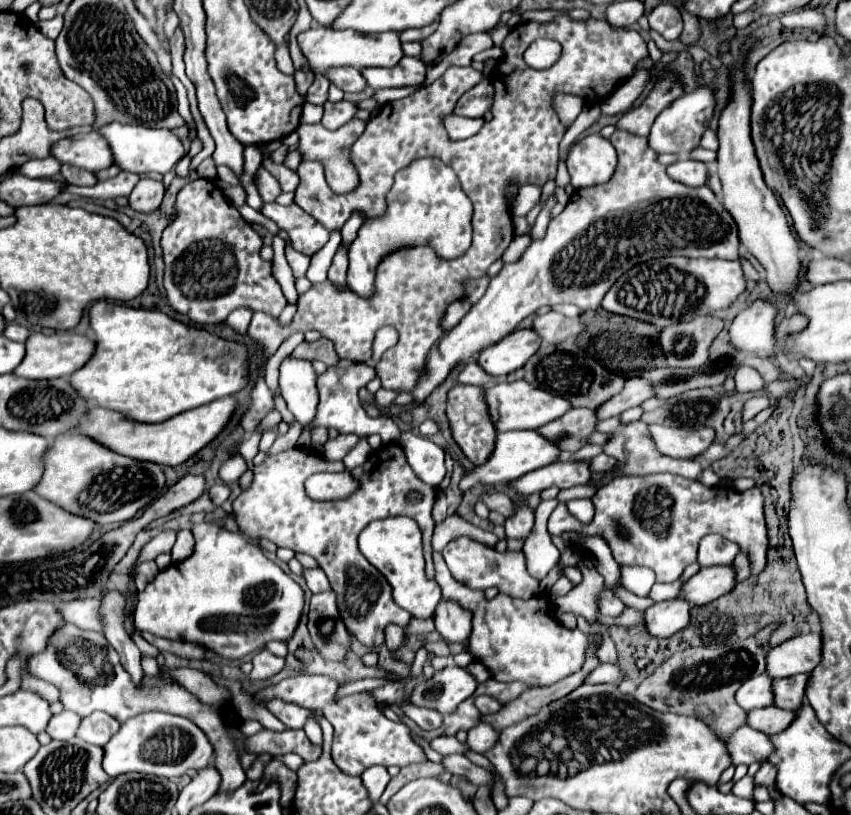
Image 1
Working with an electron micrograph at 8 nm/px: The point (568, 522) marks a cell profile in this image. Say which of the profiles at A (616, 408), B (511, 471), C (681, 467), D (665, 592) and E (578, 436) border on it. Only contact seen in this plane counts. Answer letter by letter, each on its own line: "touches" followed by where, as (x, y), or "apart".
A: apart
B: apart
C: touches (658, 472)
D: touches (667, 582)
E: apart

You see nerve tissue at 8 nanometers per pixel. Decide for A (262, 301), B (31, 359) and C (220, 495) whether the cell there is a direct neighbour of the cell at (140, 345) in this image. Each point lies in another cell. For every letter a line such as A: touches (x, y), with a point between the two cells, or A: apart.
A: touches (197, 326)
B: touches (88, 358)
C: apart

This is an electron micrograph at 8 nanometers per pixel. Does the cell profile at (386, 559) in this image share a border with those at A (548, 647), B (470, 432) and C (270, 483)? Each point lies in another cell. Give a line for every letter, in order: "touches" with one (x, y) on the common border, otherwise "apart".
A: touches (439, 586)
B: apart
C: touches (379, 570)

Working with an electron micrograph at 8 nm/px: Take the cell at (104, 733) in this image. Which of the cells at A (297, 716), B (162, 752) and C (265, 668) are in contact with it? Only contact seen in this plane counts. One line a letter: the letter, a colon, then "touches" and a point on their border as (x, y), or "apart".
A: apart
B: touches (112, 736)
C: apart

